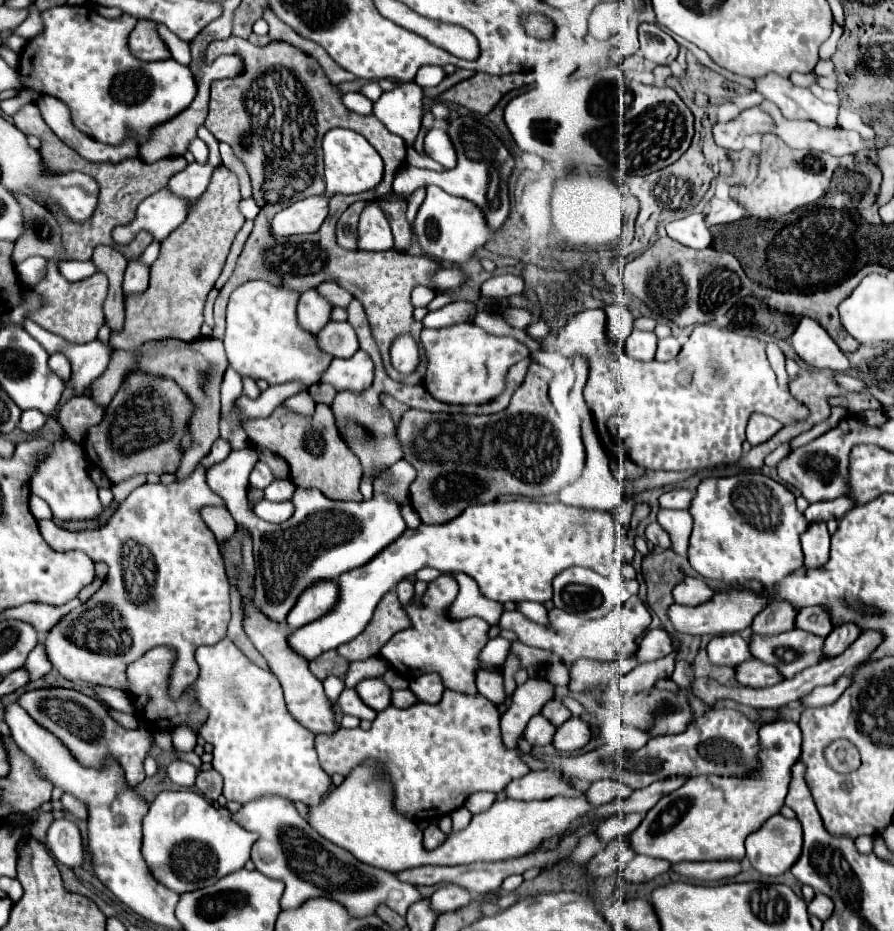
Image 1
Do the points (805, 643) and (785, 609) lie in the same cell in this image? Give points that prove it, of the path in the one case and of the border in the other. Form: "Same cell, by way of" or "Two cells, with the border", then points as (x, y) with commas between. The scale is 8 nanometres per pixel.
Two cells, with the border (753, 635), (770, 637), (782, 634), (782, 632), (787, 632), (795, 629)

